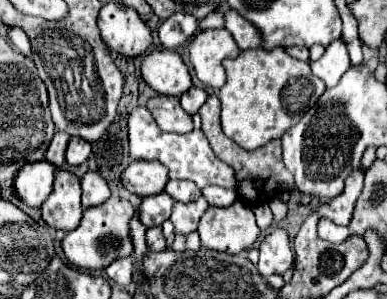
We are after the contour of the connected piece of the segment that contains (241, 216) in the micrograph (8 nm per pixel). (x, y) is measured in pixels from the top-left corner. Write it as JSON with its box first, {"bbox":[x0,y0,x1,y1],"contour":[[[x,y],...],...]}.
{"bbox":[199,201,259,255],"contour":[[[235,201],[229,207],[209,207],[199,221],[201,247],[237,255],[259,237],[259,227],[251,207],[243,201]]]}

